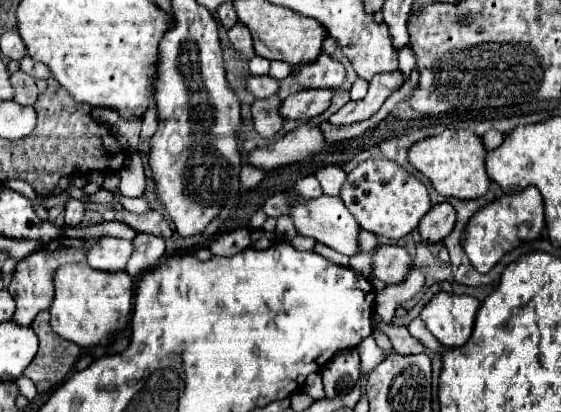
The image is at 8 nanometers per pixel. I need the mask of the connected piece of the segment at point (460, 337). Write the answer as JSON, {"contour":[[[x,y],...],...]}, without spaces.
{"contour":[[[440,291],[420,311],[420,319],[442,345],[460,347],[472,333],[478,307],[480,303],[470,295]]]}

